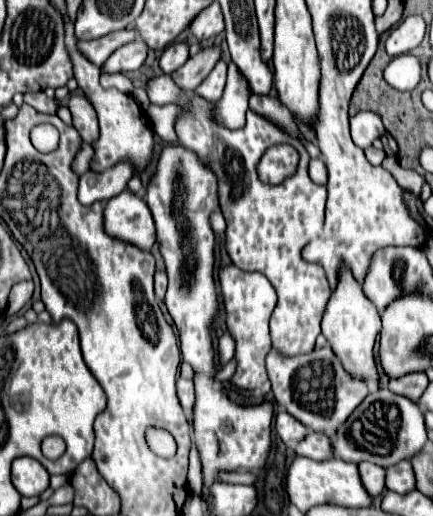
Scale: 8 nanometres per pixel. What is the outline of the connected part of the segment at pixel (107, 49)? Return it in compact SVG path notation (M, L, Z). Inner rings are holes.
M122 29L122 31L114 31L102 39L94 39L94 41L78 41L78 51L82 51L82 55L86 55L86 59L98 67L104 65L104 61L124 43L130 43L132 39L136 39L136 31L134 29Z

